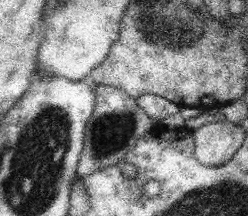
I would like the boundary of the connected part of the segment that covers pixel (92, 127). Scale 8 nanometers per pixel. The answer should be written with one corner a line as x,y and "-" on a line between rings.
96,84
92,89
93,108
83,129
82,151
77,161
76,176
79,179
89,176
96,170
122,164
125,155
134,147
137,140
147,131
153,130
153,126
159,128
159,122
145,114
136,105
136,99
121,89
102,84

